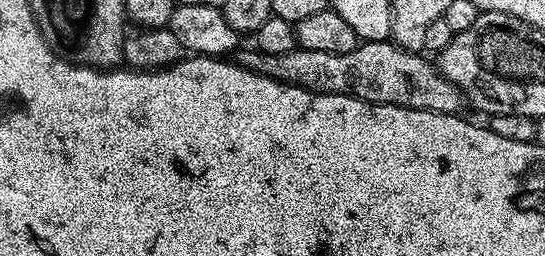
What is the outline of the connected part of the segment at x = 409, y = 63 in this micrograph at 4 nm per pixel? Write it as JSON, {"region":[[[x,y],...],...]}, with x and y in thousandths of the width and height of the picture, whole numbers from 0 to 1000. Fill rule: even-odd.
{"region":[[[717,156],[662,160],[650,203],[569,203],[545,188],[532,203],[484,211],[468,188],[446,195],[439,199],[439,254],[528,336],[561,344],[571,367],[650,375],[694,414],[736,414],[798,445],[844,445],[855,414],[851,371],[831,320],[818,313],[798,238],[783,242],[776,207],[741,195]]]}

